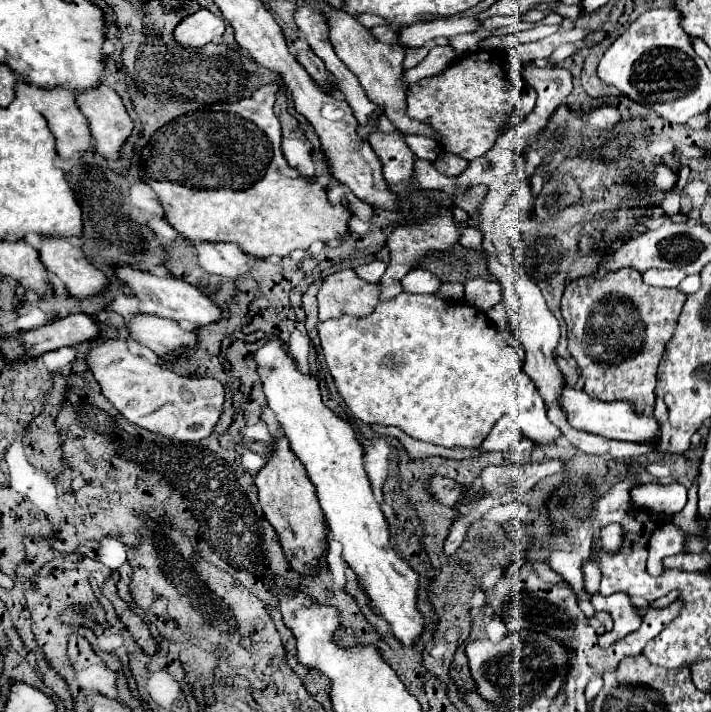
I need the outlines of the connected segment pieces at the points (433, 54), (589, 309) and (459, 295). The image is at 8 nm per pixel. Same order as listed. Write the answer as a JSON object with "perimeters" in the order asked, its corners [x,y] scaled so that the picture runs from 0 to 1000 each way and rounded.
{"perimeters":[[[[634,63],[609,66],[603,72],[603,77],[589,91],[584,91],[581,97],[572,97],[570,100],[570,117],[578,119],[586,111],[595,111],[595,108],[603,108],[603,105],[617,103],[620,97],[626,97],[637,86],[637,80],[640,80],[640,69]]],[[[890,375],[851,389],[831,383],[806,392],[792,412],[789,440],[797,454],[800,493],[820,521],[823,549],[845,563],[885,560],[899,577],[918,569],[924,513],[963,420],[966,414],[952,406],[907,400]]],[[[623,397],[623,403],[620,403],[612,414],[637,417],[637,420],[651,420],[651,417],[654,417],[654,409],[651,409],[651,400],[648,400],[648,397]]]]}

